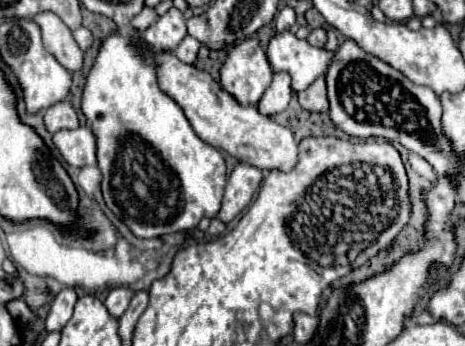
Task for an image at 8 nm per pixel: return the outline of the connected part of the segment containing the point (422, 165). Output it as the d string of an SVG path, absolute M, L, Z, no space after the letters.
M411 154L411 156L409 156L409 162L411 162L411 166L413 166L421 176L425 176L425 178L431 180L431 182L435 182L437 174L435 174L435 170L429 166L427 160L423 160L423 158L417 156L417 154Z

